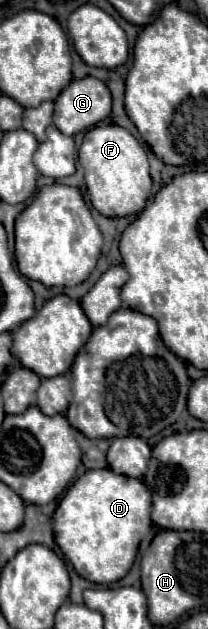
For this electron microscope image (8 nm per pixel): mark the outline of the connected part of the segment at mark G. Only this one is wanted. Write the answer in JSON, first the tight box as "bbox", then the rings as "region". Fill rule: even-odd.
{"bbox":[54,77,112,135],"region":[[[96,77],[74,79],[54,101],[54,125],[64,135],[76,135],[110,115],[112,97]]]}

